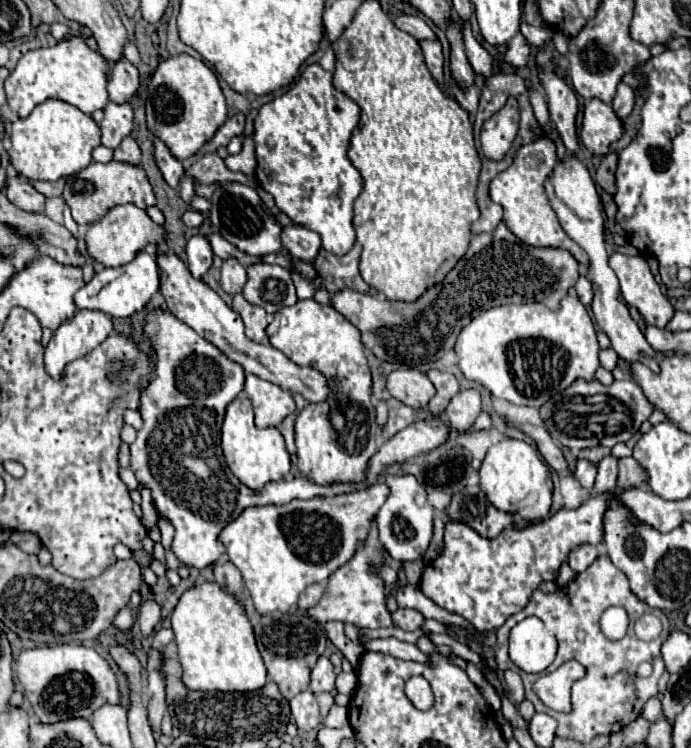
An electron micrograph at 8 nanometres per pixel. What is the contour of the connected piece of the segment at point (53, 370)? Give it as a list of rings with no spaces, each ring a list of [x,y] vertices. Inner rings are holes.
[[[78,311],[70,321],[62,323],[60,329],[52,335],[48,347],[44,349],[44,367],[48,375],[56,381],[64,379],[64,367],[84,355],[88,355],[94,347],[98,347],[110,333],[114,333],[112,319],[102,311]]]

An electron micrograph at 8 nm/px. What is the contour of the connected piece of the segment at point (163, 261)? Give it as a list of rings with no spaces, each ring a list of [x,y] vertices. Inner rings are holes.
[[[174,253],[160,255],[160,293],[162,293],[170,313],[174,313],[188,327],[192,327],[200,337],[214,343],[232,361],[240,363],[246,373],[254,373],[270,383],[280,385],[282,389],[286,389],[290,393],[300,393],[306,401],[312,401],[312,403],[324,401],[328,397],[330,387],[328,387],[328,379],[324,375],[320,375],[312,367],[300,367],[300,365],[292,363],[284,353],[280,353],[272,345],[262,345],[262,343],[250,341],[244,335],[244,323],[242,323],[240,315],[236,315],[206,283],[196,281],[190,275],[188,267]]]

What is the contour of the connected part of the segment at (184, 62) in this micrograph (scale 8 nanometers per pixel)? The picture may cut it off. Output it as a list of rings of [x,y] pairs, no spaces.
[[[178,55],[158,65],[148,87],[148,129],[166,143],[166,147],[178,161],[196,155],[202,149],[202,145],[208,143],[214,137],[214,133],[224,125],[226,117],[228,107],[218,79],[212,73],[212,69],[208,69],[202,61],[190,55]]]

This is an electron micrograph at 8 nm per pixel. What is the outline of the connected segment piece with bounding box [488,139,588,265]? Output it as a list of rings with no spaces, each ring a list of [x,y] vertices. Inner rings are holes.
[[[538,139],[534,143],[528,143],[524,147],[520,147],[516,151],[514,163],[502,171],[496,179],[490,181],[488,193],[490,199],[498,205],[502,205],[504,209],[504,223],[506,227],[524,243],[532,245],[532,247],[560,247],[566,249],[574,255],[574,259],[580,265],[588,265],[588,257],[586,251],[582,247],[578,247],[576,243],[572,243],[572,239],[568,239],[568,235],[564,233],[564,229],[560,227],[556,213],[552,211],[550,203],[548,203],[548,195],[544,191],[544,179],[552,173],[552,167],[556,165],[556,145],[548,139]]]

